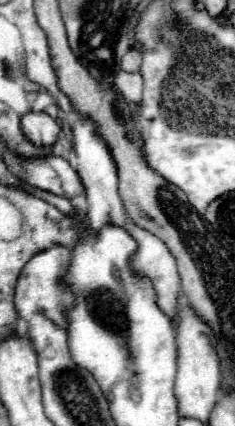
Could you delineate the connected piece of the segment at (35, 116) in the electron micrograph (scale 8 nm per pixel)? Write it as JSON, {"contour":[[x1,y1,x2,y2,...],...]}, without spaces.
{"contour":[[28,113,22,117,22,133,30,143,38,143,40,147,52,147,58,141,60,127,46,113]]}

